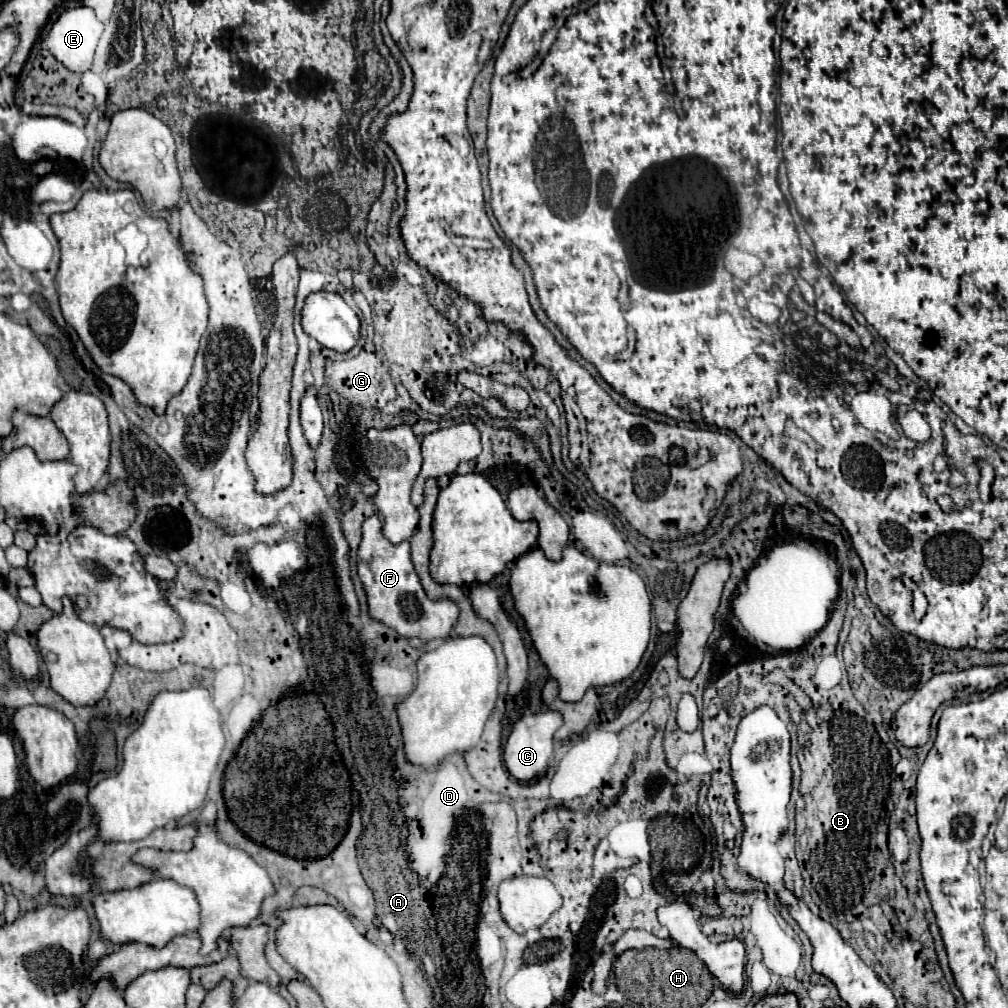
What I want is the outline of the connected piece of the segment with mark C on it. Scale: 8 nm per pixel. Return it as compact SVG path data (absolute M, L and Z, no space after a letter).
M544 710L538 714L524 714L512 728L508 742L504 744L504 764L518 782L530 782L540 778L548 770L550 756L554 752L554 732L562 726L562 714L556 710Z

